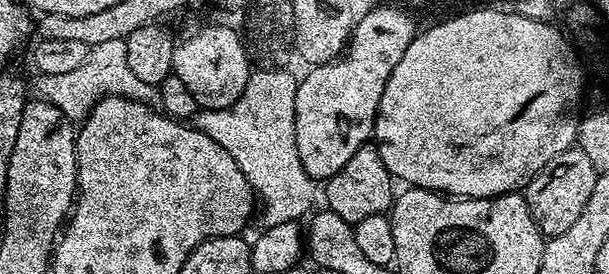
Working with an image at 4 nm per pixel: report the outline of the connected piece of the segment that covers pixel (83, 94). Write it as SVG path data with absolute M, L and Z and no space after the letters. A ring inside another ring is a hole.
M114 39L94 45L90 59L79 69L71 73L64 73L54 77L53 91L63 104L68 115L74 116L76 121L81 122L81 114L89 116L94 110L93 106L101 98L117 96L127 98L129 102L153 106L160 101L159 89L156 85L145 83L132 72L127 63L126 40Z

